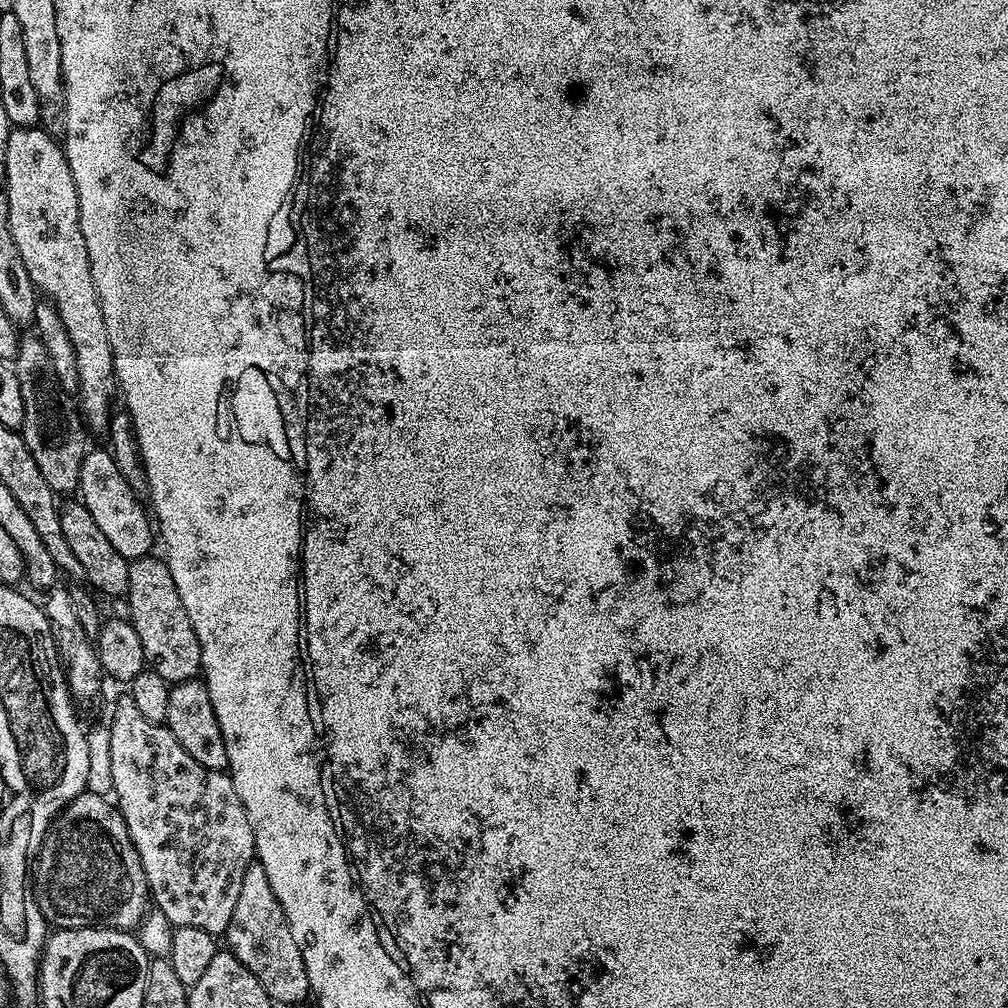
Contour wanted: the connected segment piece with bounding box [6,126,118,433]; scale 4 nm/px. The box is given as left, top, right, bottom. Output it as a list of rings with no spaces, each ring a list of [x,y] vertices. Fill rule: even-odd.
[[[33,126],[31,128],[13,127],[10,134],[10,146],[6,146],[6,186],[8,187],[8,201],[10,202],[10,234],[14,234],[14,246],[18,246],[18,254],[22,254],[22,262],[26,266],[26,274],[30,274],[30,282],[36,287],[37,293],[41,297],[44,296],[49,300],[51,307],[58,314],[58,318],[62,322],[62,326],[66,326],[66,334],[70,334],[70,342],[74,346],[74,354],[78,362],[78,382],[80,383],[80,391],[78,393],[78,407],[81,416],[84,417],[85,425],[93,433],[103,433],[108,427],[108,421],[112,419],[114,405],[112,405],[112,395],[115,397],[118,392],[116,383],[116,369],[114,368],[114,358],[110,350],[110,338],[106,334],[106,322],[102,318],[102,310],[100,309],[100,299],[96,293],[94,286],[94,278],[90,274],[91,258],[86,250],[86,238],[82,238],[82,230],[80,229],[80,211],[78,210],[78,190],[74,186],[74,178],[70,174],[70,166],[68,158],[64,155],[64,149],[48,132],[43,132],[43,127]]]

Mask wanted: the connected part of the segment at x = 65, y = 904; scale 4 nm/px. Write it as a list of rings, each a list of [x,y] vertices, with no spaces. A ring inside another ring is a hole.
[[[87,790],[80,793],[79,796],[73,798],[64,810],[57,814],[52,825],[48,827],[48,832],[44,836],[44,841],[40,847],[40,854],[34,861],[34,891],[36,893],[36,901],[42,910],[44,919],[48,921],[53,929],[62,928],[119,928],[121,930],[139,929],[141,920],[144,919],[144,913],[149,911],[150,897],[148,895],[148,883],[146,882],[146,874],[144,867],[140,865],[138,854],[132,845],[130,834],[126,830],[126,822],[122,818],[120,809],[116,807],[111,799],[99,796]]]

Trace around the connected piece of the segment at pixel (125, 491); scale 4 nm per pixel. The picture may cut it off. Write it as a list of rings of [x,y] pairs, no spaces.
[[[92,446],[85,452],[78,496],[86,506],[86,510],[90,510],[90,515],[102,529],[102,534],[106,534],[106,539],[114,546],[114,550],[118,550],[118,554],[122,554],[122,558],[131,562],[153,551],[153,521],[145,505],[144,508],[140,505],[141,497],[129,486],[126,478],[122,478],[122,470],[118,470],[118,462],[114,462],[112,453],[107,447]]]

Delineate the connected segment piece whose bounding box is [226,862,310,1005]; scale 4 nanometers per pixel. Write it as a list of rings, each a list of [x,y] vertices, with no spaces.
[[[253,862],[246,874],[242,874],[242,891],[238,893],[238,902],[234,906],[234,914],[228,923],[226,933],[227,947],[262,982],[262,990],[277,1005],[300,1004],[309,999],[308,975],[306,962],[302,958],[300,943],[294,938],[290,926],[286,922],[286,914],[274,898],[274,889],[266,878],[266,870],[262,870],[259,862]]]

